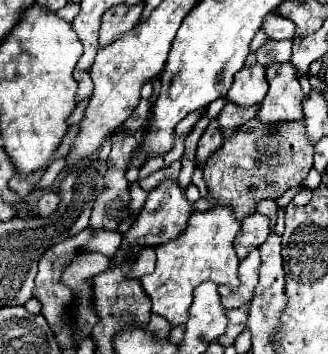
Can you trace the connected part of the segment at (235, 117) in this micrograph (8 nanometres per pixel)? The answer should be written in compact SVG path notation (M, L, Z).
M226 103L218 117L218 125L224 131L224 135L228 137L232 131L236 131L246 121L250 121L258 113L258 107L260 107L260 103L256 103L254 107L238 107L236 103Z

